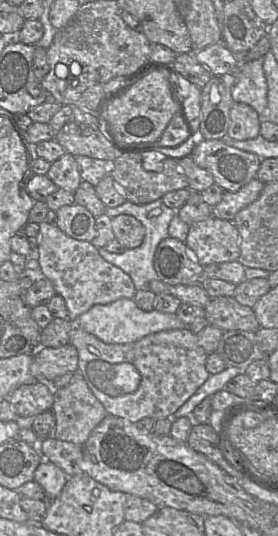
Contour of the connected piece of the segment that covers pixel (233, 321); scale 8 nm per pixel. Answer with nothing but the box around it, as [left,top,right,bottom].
[204,297,260,333]

